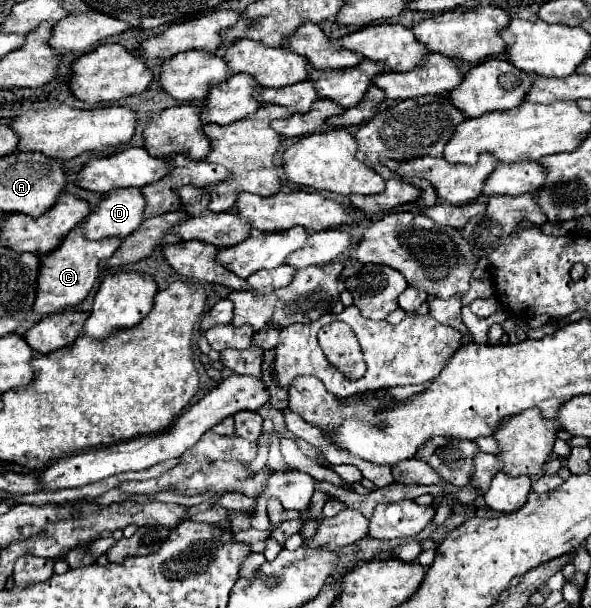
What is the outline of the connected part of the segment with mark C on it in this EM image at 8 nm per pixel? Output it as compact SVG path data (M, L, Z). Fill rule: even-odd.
M76 227L68 233L68 237L56 247L56 251L48 255L40 255L40 277L36 279L36 303L32 305L32 311L38 315L50 315L60 313L64 309L70 309L84 301L84 297L94 287L94 281L100 273L100 261L110 259L112 253L118 249L120 239L108 237L102 241L90 241L82 235L82 229Z

